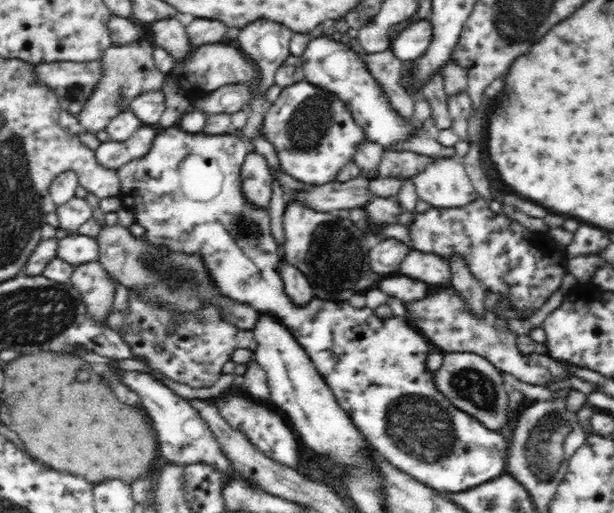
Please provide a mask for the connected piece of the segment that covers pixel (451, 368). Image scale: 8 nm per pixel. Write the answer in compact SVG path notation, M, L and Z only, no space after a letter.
M442 352L443 361L440 369L433 372L433 381L445 398L459 410L474 416L487 428L508 435L509 428L509 389L501 375L486 358L469 352Z

